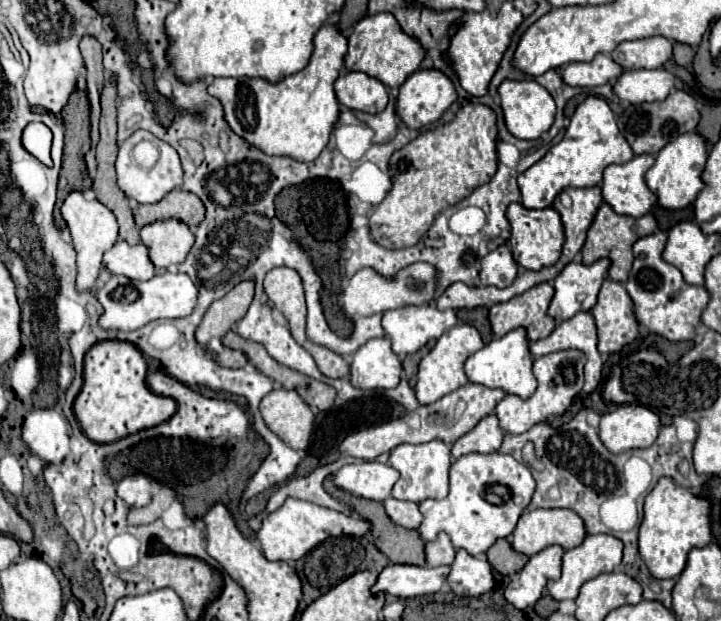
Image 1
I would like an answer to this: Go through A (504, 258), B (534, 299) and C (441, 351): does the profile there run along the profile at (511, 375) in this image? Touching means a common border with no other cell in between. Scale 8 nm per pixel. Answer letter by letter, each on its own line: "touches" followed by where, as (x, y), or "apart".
A: apart
B: touches (513, 329)
C: touches (466, 360)

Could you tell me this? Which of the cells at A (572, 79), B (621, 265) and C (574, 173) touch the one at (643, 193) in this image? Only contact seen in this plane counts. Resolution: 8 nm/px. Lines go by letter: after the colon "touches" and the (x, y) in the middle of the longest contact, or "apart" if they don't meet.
A: apart
B: touches (624, 214)
C: touches (613, 163)

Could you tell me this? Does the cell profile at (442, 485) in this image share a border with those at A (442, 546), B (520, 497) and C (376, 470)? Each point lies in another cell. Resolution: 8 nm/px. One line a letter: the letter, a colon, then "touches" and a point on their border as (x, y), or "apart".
A: apart
B: touches (448, 487)
C: touches (397, 474)

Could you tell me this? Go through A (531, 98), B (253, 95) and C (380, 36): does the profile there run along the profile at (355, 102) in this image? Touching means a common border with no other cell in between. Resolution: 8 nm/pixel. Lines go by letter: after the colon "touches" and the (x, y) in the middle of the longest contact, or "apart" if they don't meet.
A: apart
B: touches (335, 93)
C: touches (369, 75)

